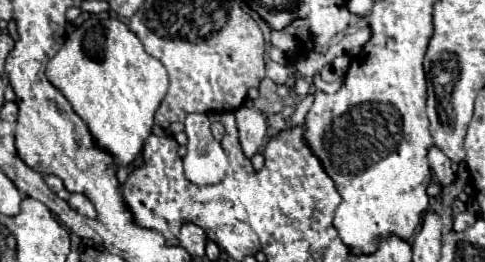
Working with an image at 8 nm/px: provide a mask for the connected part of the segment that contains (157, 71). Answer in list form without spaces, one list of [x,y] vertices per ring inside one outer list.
[[[89,18],[47,62],[45,74],[85,122],[93,142],[111,154],[117,166],[133,164],[151,134],[155,110],[169,88],[163,64],[143,50],[139,38],[121,20]]]

